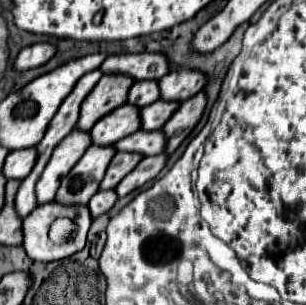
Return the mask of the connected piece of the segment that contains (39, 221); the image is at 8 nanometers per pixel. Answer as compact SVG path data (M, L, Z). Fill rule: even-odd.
M51 201L49 205L37 205L33 209L33 213L29 217L25 217L23 221L23 249L27 253L29 259L33 261L43 261L43 263L49 263L49 261L59 261L59 259L65 259L77 251L81 251L85 247L85 239L87 239L87 231L89 231L89 225L91 225L91 215L89 215L89 209L87 207L63 207L63 205L57 205L55 201ZM59 217L67 217L71 219L73 223L77 223L77 235L69 241L63 241L63 243L53 243L47 233L49 233L49 227L55 219Z

